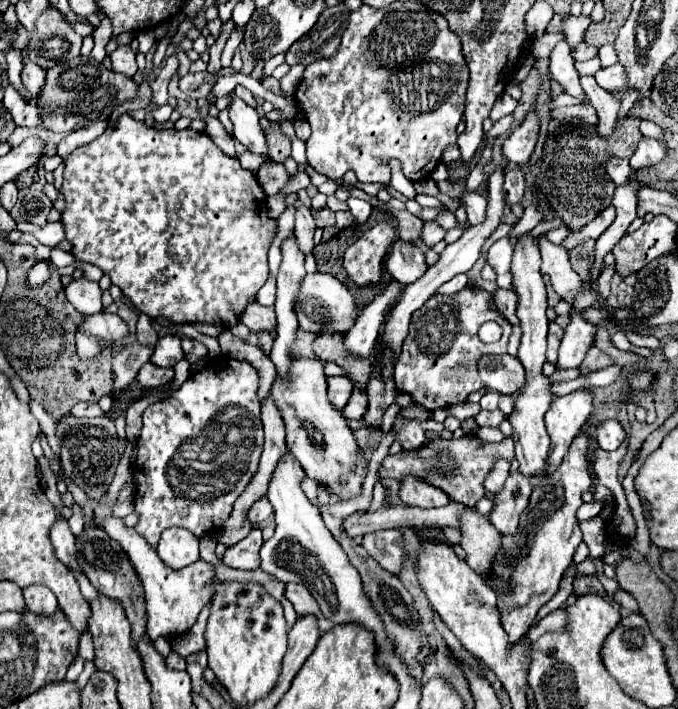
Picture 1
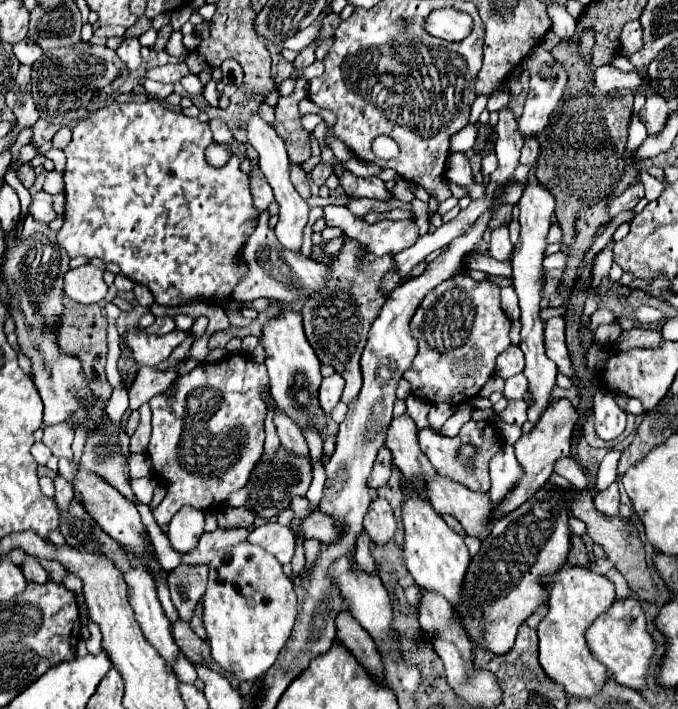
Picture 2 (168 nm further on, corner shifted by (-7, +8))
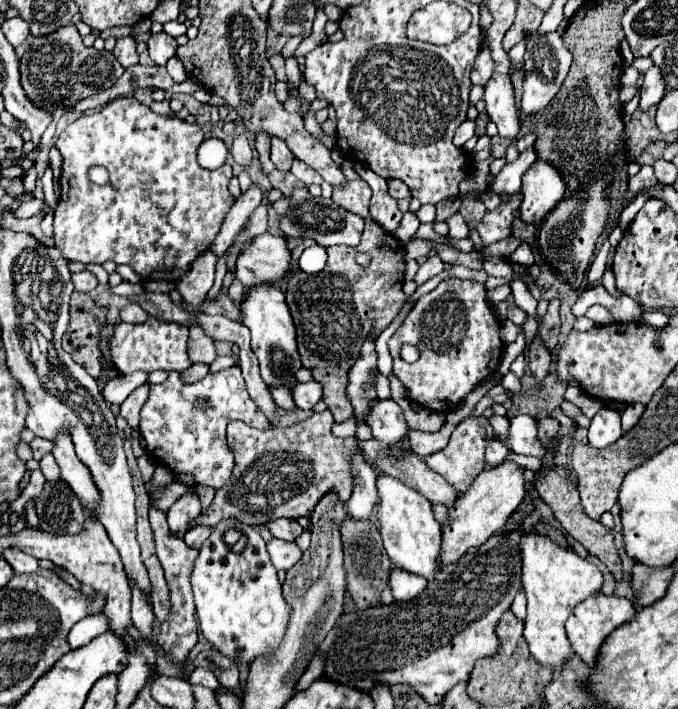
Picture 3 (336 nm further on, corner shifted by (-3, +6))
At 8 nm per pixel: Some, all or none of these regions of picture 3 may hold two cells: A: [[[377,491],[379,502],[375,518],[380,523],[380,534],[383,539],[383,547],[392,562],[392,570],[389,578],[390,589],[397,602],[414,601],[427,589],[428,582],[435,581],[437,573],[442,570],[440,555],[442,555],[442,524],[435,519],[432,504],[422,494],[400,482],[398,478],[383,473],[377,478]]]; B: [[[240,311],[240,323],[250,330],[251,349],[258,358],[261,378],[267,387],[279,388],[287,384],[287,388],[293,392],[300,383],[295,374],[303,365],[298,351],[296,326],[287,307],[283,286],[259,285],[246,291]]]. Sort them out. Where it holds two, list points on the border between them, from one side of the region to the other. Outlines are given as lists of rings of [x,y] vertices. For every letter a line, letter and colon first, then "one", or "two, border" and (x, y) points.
A: two, border (393, 566), (415, 573), (428, 581)
B: one

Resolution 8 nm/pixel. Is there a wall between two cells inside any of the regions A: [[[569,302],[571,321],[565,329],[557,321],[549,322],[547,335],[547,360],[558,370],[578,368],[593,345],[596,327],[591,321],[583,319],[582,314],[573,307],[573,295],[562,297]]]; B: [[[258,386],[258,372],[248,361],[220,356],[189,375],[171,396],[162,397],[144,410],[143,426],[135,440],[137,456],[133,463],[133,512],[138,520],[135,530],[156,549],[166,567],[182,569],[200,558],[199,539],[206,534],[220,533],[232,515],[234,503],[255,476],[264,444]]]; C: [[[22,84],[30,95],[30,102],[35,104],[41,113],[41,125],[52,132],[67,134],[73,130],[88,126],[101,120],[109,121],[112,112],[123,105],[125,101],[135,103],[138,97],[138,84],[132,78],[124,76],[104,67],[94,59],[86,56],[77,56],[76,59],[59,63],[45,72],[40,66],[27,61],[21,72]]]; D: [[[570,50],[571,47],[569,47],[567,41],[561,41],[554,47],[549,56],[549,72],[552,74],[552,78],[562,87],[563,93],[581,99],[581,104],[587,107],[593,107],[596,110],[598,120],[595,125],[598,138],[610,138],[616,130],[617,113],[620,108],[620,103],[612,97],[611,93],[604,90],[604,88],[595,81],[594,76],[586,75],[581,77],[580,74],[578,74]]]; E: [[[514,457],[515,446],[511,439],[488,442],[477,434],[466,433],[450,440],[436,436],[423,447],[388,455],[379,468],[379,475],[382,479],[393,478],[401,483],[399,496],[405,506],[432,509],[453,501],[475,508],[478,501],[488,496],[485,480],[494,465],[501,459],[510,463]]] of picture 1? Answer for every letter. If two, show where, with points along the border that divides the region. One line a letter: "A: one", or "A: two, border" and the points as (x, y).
A: two, border (564, 329), (558, 347), (555, 365)
B: two, border (199, 538), (183, 527), (168, 527), (159, 536), (159, 540), (155, 545), (156, 548)
C: two, border (46, 72), (44, 84), (40, 88), (35, 103)
D: two, border (581, 77), (579, 84), (589, 99), (591, 106)
E: two, border (400, 482), (405, 477), (418, 477), (438, 487), (450, 500)

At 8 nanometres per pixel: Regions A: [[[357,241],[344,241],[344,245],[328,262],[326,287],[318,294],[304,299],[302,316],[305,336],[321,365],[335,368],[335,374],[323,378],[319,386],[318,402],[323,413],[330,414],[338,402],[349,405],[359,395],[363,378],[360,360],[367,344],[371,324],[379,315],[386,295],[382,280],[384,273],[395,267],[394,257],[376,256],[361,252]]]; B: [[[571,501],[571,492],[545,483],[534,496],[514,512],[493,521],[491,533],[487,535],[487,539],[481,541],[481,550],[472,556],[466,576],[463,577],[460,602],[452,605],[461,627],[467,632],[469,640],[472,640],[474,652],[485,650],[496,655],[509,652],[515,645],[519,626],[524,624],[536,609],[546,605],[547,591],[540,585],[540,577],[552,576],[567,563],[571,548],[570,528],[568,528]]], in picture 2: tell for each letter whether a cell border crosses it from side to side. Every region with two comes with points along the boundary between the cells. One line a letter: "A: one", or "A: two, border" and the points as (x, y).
A: two, border (336, 373), (344, 379), (340, 396), (341, 400)
B: one

